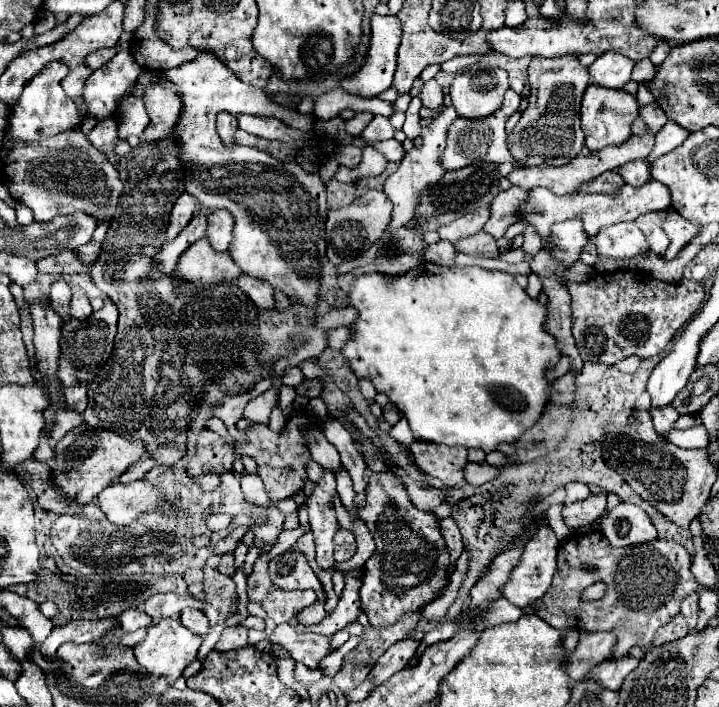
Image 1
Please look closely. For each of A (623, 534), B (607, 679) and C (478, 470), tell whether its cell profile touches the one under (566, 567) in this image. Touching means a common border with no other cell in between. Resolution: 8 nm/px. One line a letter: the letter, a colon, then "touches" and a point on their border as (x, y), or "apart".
A: touches (620, 546)
B: touches (621, 657)
C: apart

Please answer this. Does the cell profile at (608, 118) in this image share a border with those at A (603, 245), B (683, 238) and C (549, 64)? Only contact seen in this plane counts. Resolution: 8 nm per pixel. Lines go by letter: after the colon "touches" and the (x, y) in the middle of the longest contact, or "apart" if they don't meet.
A: apart
B: apart
C: touches (580, 114)

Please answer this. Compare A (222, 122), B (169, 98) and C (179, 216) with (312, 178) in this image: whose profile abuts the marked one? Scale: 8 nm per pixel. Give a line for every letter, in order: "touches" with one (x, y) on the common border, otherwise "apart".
A: touches (216, 126)
B: touches (178, 113)
C: touches (195, 199)

